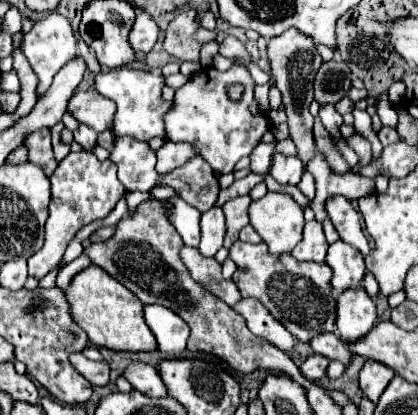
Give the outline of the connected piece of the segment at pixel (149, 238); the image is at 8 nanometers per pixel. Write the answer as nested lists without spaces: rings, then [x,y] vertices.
[[[149,198],[137,206],[137,210],[119,220],[117,230],[109,242],[91,244],[83,250],[85,256],[109,276],[129,288],[143,304],[161,304],[179,314],[191,328],[189,352],[205,352],[223,360],[229,370],[247,374],[253,370],[279,370],[293,376],[295,382],[305,382],[293,360],[259,336],[253,336],[243,320],[223,300],[211,296],[205,288],[191,280],[189,270],[179,258],[179,250],[185,246],[175,226],[169,222],[171,206],[167,202]]]

